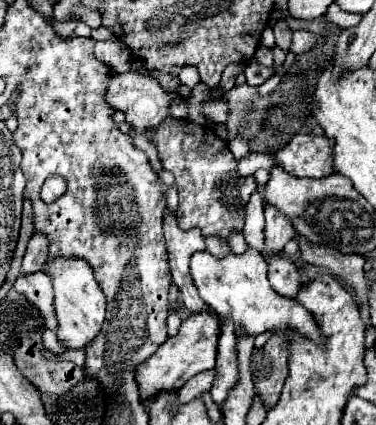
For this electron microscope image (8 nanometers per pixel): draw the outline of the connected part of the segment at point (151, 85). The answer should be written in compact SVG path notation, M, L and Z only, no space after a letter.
M128 70L128 72L122 72L122 74L110 76L110 84L108 84L108 88L106 88L106 102L108 102L112 108L116 108L116 110L120 110L120 112L126 114L126 124L132 128L132 132L130 132L132 144L134 144L138 150L146 152L146 156L148 156L148 160L150 160L150 166L154 168L155 172L160 172L163 166L160 164L158 154L156 154L156 148L154 148L150 142L146 142L144 130L158 126L158 124L168 116L172 100L174 100L174 98L162 90L162 86L158 84L158 80L154 80L154 78L150 78L150 76L144 76L144 74L138 74L136 70Z

